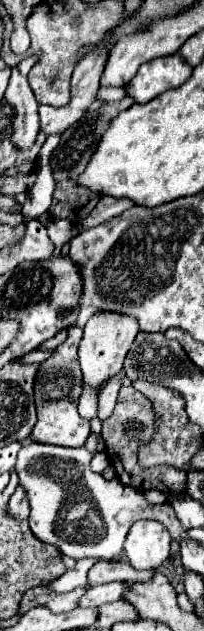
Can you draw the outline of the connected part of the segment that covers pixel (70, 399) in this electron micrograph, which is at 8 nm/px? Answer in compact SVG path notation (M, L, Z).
M73 325L69 327L69 337L61 343L55 353L41 363L41 369L35 379L35 405L37 405L37 423L31 433L33 441L63 445L63 447L81 447L89 437L89 421L77 413L77 403L81 395L81 369L77 363L77 347L81 341L83 329Z

